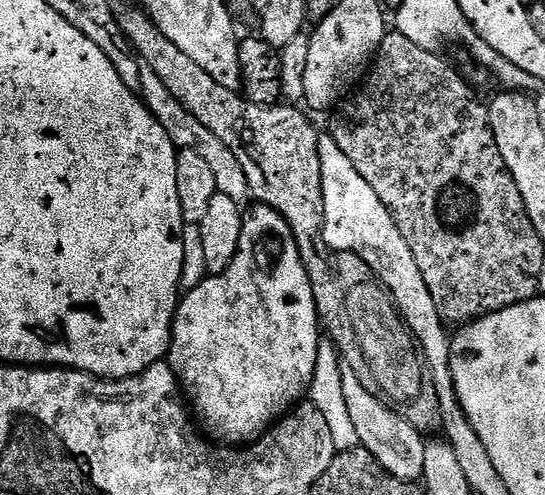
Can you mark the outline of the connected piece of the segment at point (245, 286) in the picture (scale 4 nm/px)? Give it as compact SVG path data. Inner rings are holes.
M257 202L251 203L251 205L250 209L247 207L242 213L240 242L229 266L220 273L207 275L195 288L189 289L181 297L178 311L174 313L168 349L169 366L176 374L184 396L190 399L191 405L189 404L189 407L196 413L196 420L200 425L201 431L211 441L221 442L226 446L245 446L257 440L275 421L285 416L307 395L310 383L314 377L316 354L318 353L318 342L320 339L320 321L316 310L316 298L312 294L312 282L308 278L306 267L300 258L300 250L296 246L296 238L288 226L288 222L279 212L272 210L268 206Z

